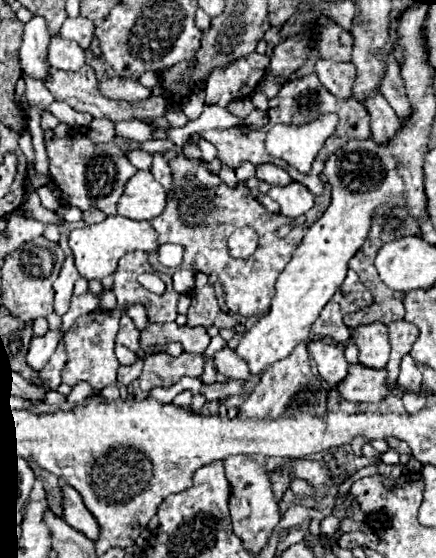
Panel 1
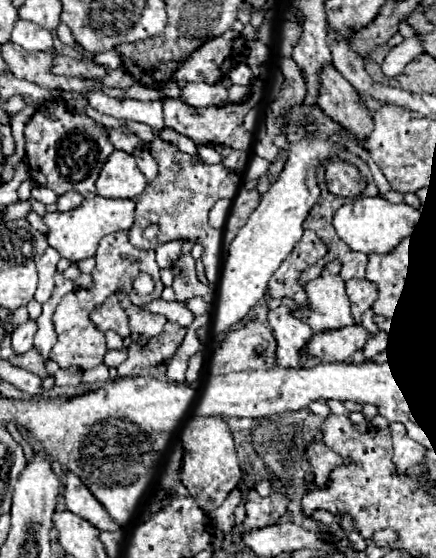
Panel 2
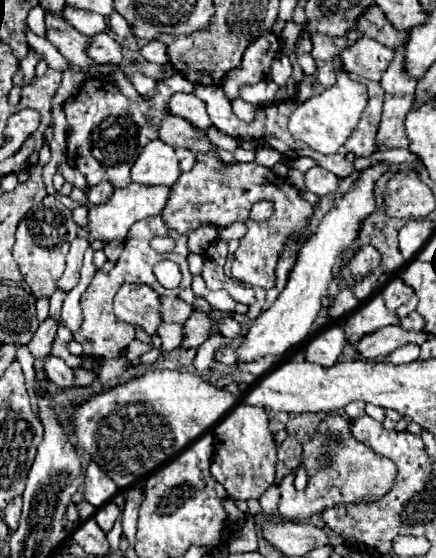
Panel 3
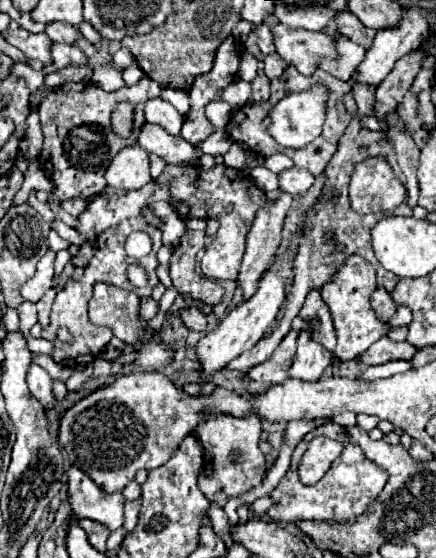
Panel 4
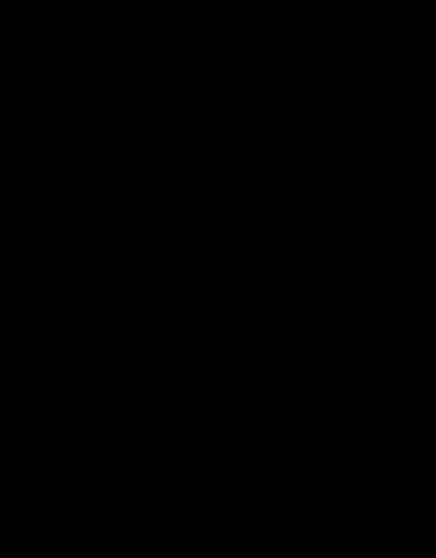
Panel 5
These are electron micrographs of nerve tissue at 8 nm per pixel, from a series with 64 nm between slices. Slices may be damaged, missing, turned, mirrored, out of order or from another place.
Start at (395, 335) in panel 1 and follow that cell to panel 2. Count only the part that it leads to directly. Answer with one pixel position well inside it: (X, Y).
(364, 293)

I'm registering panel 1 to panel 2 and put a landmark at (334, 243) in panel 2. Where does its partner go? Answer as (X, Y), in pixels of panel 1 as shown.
(375, 286)

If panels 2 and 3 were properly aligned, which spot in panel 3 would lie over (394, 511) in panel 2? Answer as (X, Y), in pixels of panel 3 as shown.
(420, 518)

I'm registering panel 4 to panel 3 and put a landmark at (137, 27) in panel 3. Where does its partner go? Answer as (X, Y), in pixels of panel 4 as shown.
(107, 30)

